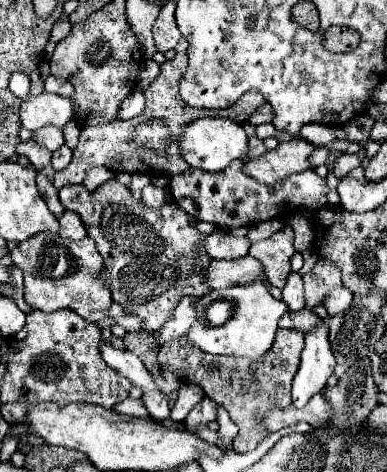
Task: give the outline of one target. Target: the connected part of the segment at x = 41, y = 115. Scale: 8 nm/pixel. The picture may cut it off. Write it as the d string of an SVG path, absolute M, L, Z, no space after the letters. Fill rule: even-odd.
M42 93L32 99L24 99L20 105L22 127L36 131L46 125L64 127L72 119L72 101L60 95Z

